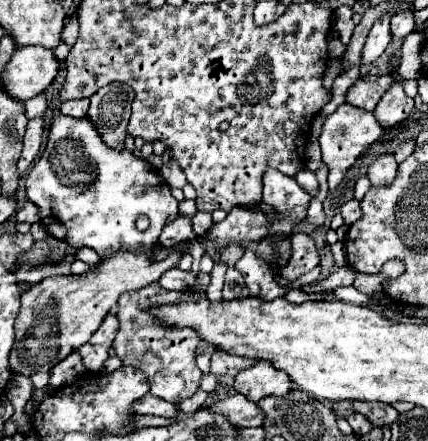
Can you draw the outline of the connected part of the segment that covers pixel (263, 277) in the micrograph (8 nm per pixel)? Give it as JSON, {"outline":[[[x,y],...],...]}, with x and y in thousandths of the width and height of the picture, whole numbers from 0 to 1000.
{"outline":[[[577,567],[549,599],[549,608],[572,626],[572,644],[582,653],[586,676],[605,680],[643,680],[652,671],[666,671],[680,653],[661,653],[643,639],[643,608],[624,599],[619,590],[605,590],[596,571]]]}

